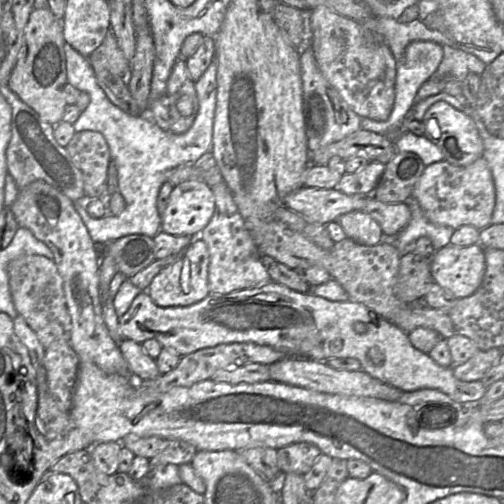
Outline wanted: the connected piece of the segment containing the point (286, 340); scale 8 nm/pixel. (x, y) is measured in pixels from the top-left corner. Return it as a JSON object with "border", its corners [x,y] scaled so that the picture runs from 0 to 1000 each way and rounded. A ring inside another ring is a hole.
{"border":[[[534,560],[518,569],[482,573],[454,583],[415,583],[403,595],[375,607],[315,609],[294,581],[278,579],[250,621],[236,631],[236,653],[244,671],[284,681],[310,673],[323,690],[347,696],[359,708],[401,690],[450,681],[506,681],[538,687],[567,698],[579,708],[629,716],[657,710],[704,710],[716,720],[716,734],[804,778],[833,772],[867,772],[905,798],[942,800],[964,780],[966,768],[950,756],[923,758],[901,746],[897,728],[869,724],[847,700],[825,692],[812,675],[810,661],[732,615],[722,603],[700,595],[655,597],[617,579],[595,581],[552,562]],[[704,643],[726,643],[726,655],[712,661]]]}

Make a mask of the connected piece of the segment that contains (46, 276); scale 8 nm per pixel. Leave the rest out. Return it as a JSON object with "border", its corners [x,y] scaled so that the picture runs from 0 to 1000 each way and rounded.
{"border":[[[44,506],[14,528],[18,571],[26,605],[87,690],[113,677],[137,679],[141,629],[133,615],[125,556],[109,520],[79,506]]]}

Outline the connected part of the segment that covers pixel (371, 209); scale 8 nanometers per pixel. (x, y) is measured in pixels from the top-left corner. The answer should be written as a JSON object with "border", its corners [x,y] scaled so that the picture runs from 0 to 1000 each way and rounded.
{"border":[[[742,381],[732,385],[720,419],[740,431],[766,466],[782,466],[794,460],[815,435],[812,405],[776,403],[750,397]]]}

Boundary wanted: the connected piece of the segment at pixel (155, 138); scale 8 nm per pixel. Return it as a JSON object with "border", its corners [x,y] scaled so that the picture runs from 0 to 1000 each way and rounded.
{"border":[[[131,83],[127,103],[135,165],[159,183],[171,183],[179,192],[177,208],[145,246],[149,264],[188,260],[202,266],[216,294],[218,321],[222,319],[232,337],[234,379],[248,399],[248,413],[236,427],[212,425],[196,435],[187,435],[175,425],[171,409],[177,395],[171,389],[145,401],[149,415],[183,478],[194,490],[206,490],[254,466],[288,466],[306,472],[319,456],[319,429],[312,419],[312,391],[319,369],[347,335],[385,325],[419,296],[431,187],[429,111],[387,163],[393,222],[381,250],[363,266],[345,266],[321,258],[300,234],[260,230],[224,208],[196,171],[175,117]]]}

